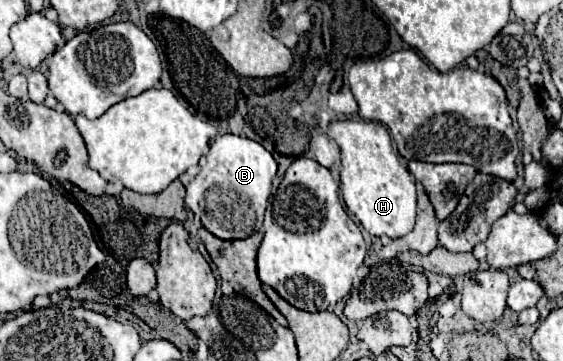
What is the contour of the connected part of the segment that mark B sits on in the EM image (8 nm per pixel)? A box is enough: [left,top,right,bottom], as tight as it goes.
[185,134,276,240]

